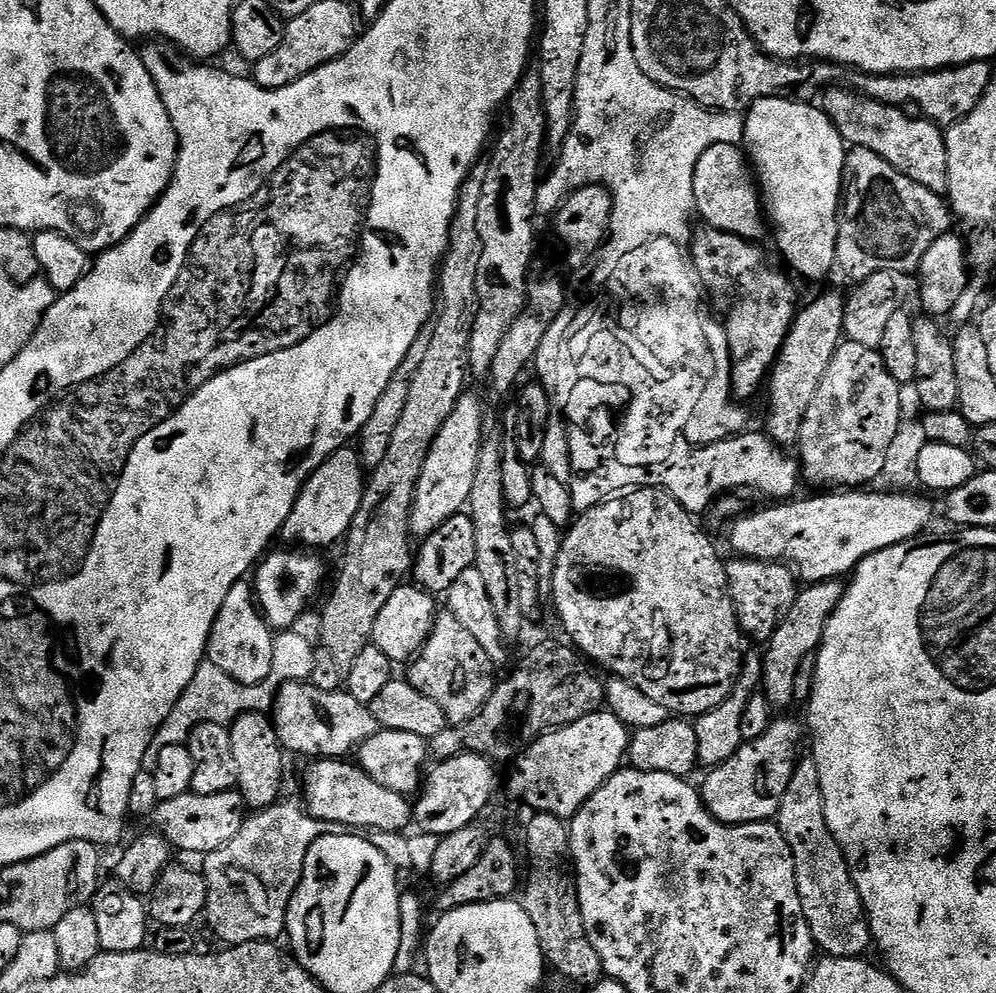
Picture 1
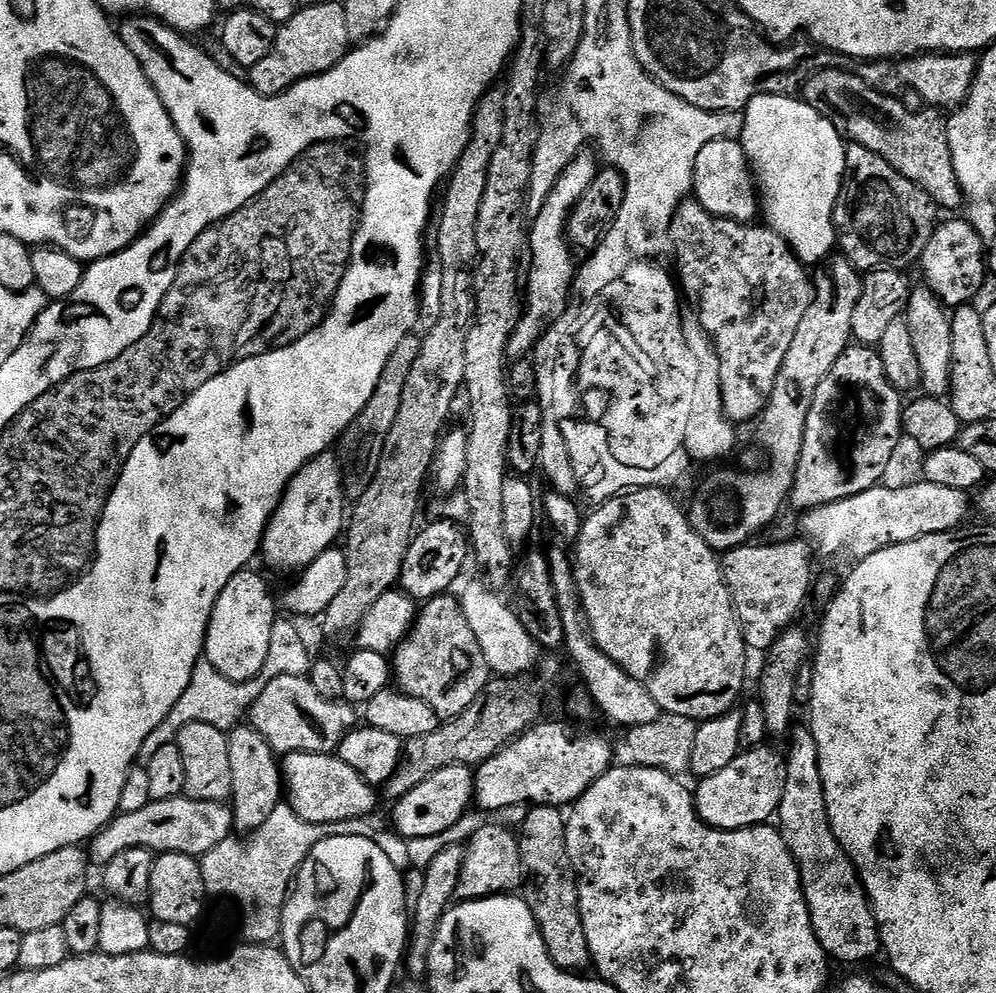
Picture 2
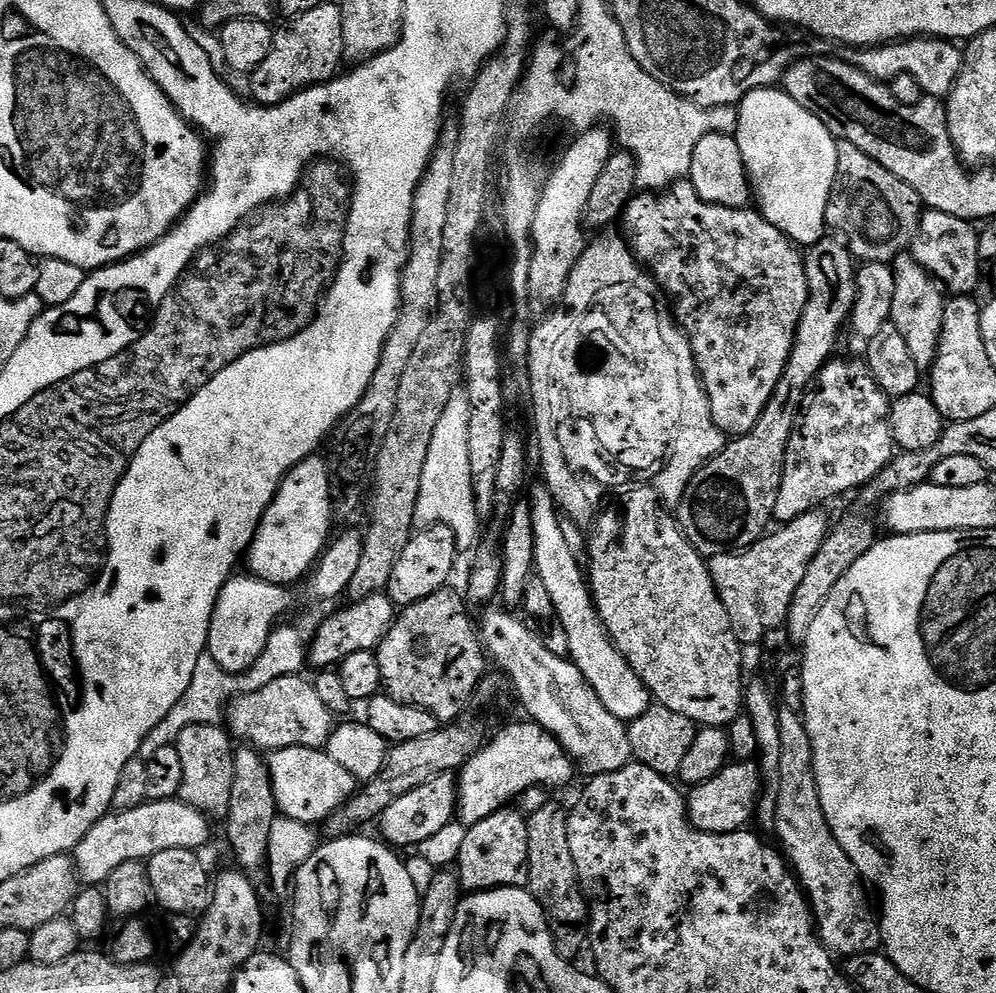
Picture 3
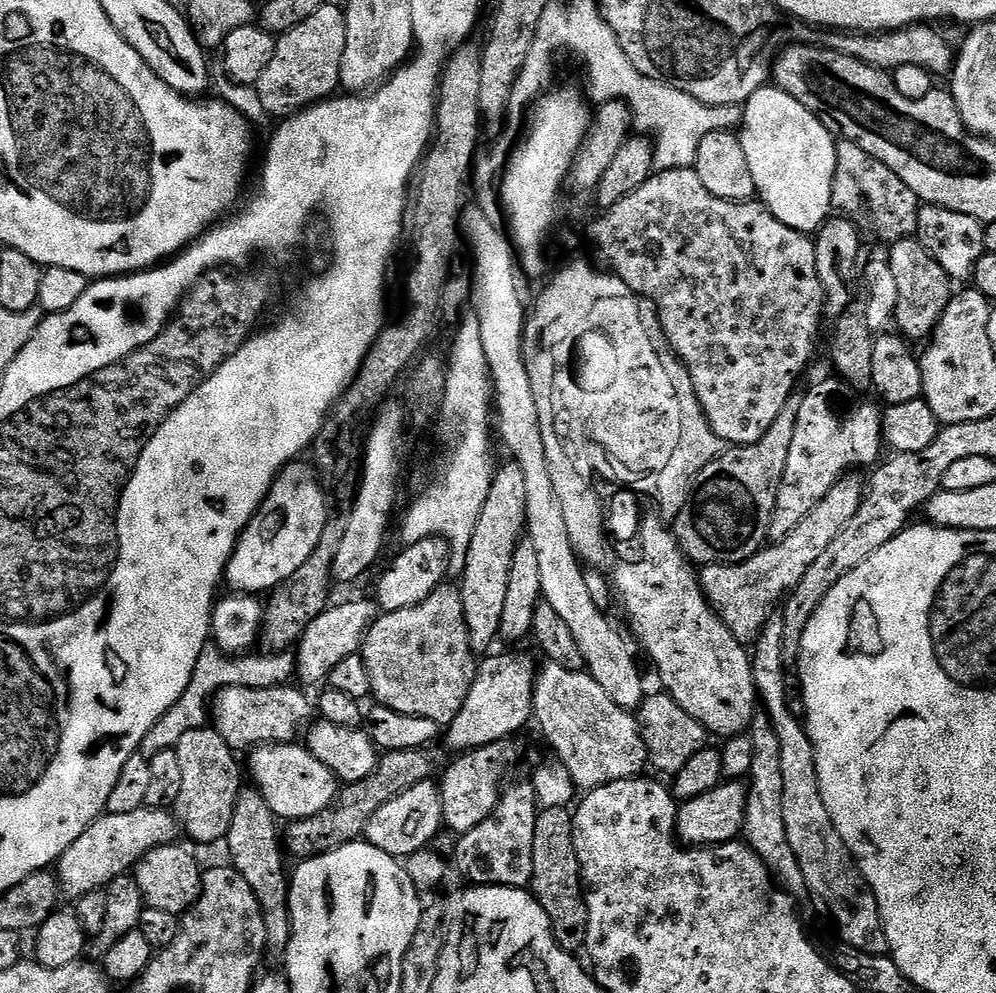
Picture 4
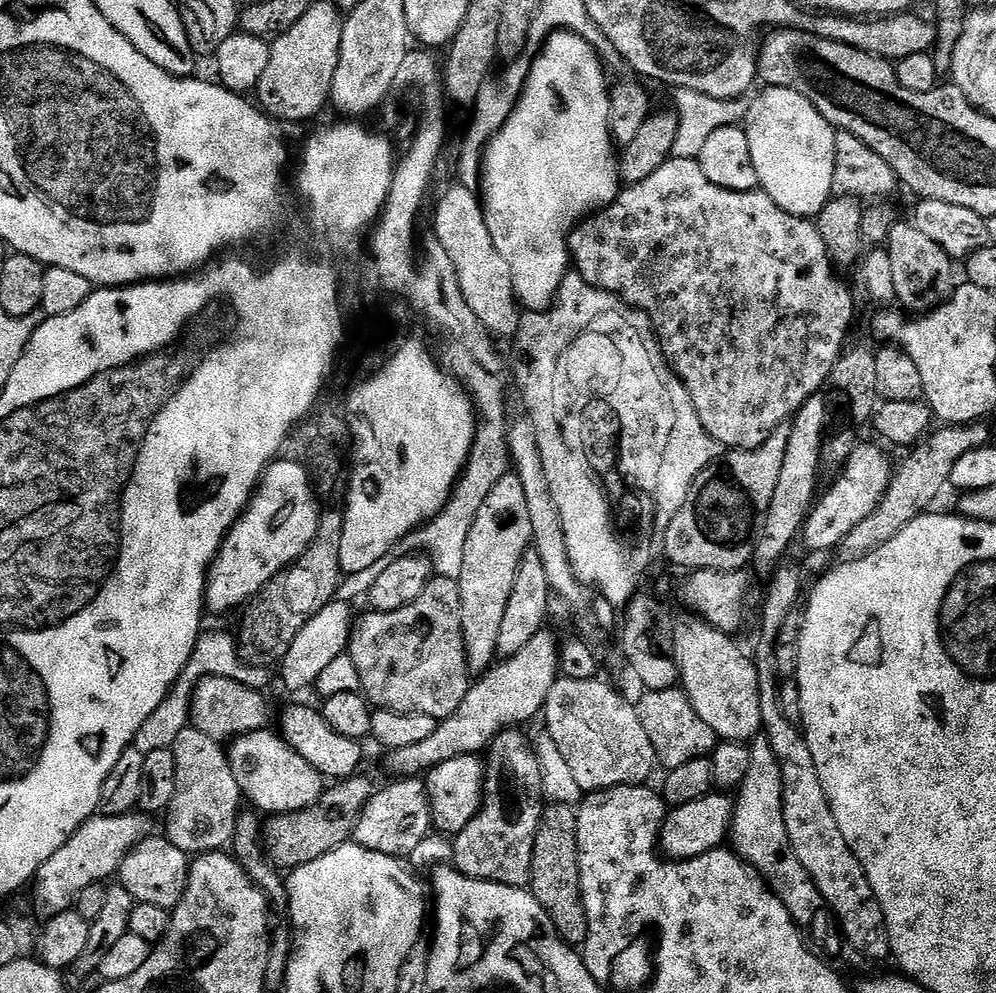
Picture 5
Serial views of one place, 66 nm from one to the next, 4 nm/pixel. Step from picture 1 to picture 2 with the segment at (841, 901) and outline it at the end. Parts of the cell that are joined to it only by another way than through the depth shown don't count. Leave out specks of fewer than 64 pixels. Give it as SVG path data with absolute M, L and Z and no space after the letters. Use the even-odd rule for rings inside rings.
M793 727L786 747L786 790L782 790L782 802L778 813L778 831L784 837L786 846L800 871L800 881L804 887L804 897L810 910L812 929L818 942L824 948L824 955L833 961L841 960L844 964L860 964L871 956L880 956L880 927L876 925L876 916L872 912L872 903L868 900L868 891L856 873L852 860L842 850L826 810L826 798L822 786L822 770L818 762L818 746L814 742L811 727Z

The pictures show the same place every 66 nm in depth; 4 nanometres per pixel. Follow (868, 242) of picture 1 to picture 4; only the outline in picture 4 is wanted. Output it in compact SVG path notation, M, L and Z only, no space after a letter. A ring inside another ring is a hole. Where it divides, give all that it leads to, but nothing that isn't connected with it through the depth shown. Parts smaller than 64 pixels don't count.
M840 138L836 140L832 207L841 217L851 220L865 237L895 242L915 233L922 204L916 199L914 190L910 190L890 166L866 154L862 146Z

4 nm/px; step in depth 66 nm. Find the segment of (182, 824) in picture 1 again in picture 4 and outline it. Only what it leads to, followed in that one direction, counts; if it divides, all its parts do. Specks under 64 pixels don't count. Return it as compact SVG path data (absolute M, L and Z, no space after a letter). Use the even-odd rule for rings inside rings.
M145 806L134 810L130 814L105 814L100 816L80 835L78 842L74 842L60 855L58 883L61 893L65 897L69 896L69 901L75 902L80 899L82 894L90 894L90 890L107 889L108 883L116 876L131 873L148 851L154 850L155 847L177 843L181 832L182 828L177 817L166 808L149 808Z

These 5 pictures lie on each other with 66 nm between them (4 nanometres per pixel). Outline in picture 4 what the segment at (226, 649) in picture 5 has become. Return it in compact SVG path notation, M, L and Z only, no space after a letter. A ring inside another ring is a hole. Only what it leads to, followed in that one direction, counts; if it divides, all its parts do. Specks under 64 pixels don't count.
M209 646L200 651L198 666L194 666L194 674L190 678L190 686L182 690L182 698L166 710L158 718L156 725L146 734L140 743L139 751L143 756L150 757L162 754L162 750L175 748L176 743L190 730L205 727L210 720L210 705L212 697L226 686L250 686L251 688L275 688L289 683L296 675L296 658L291 651L269 652L252 656L253 654L229 654L221 648Z

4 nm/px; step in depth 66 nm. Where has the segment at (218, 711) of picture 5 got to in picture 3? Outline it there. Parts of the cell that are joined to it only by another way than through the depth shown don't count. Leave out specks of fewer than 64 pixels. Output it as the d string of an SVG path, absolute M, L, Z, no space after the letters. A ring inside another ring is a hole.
M303 675L278 678L270 686L237 696L226 709L227 731L237 741L268 754L283 748L323 749L332 733L334 717L318 698L315 683L304 679Z

